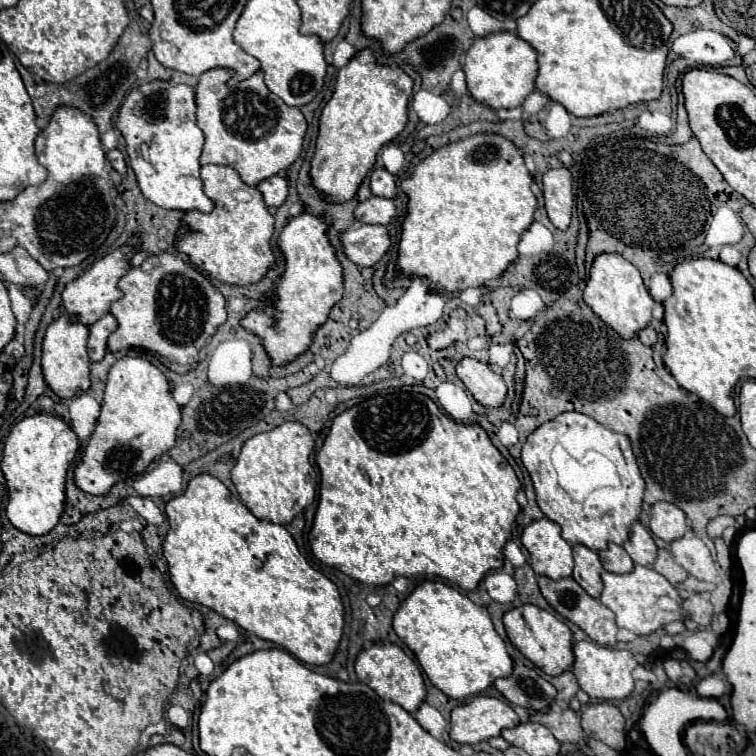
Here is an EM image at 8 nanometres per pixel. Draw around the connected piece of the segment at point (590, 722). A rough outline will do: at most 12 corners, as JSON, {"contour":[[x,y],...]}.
{"contour":[[611,703],[581,715],[587,737],[625,747],[625,717]]}

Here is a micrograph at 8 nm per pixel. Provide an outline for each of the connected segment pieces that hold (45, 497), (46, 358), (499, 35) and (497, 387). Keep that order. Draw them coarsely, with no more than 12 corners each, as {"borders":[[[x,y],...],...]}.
{"borders":[[[55,413],[19,421],[3,449],[9,521],[49,533],[79,437]],[[61,313],[43,339],[43,375],[61,399],[85,393],[85,323]],[[517,33],[475,37],[467,87],[493,109],[535,91],[537,51]],[[465,357],[457,377],[483,407],[501,407],[505,381],[487,363]]]}

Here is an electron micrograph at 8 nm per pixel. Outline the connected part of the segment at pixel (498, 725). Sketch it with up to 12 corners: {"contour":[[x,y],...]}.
{"contour":[[477,695],[451,711],[451,739],[473,745],[519,725],[509,703]]}

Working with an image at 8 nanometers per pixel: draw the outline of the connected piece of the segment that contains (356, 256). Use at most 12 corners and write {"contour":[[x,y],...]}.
{"contour":[[359,223],[343,233],[355,265],[375,267],[391,249],[383,225]]}

